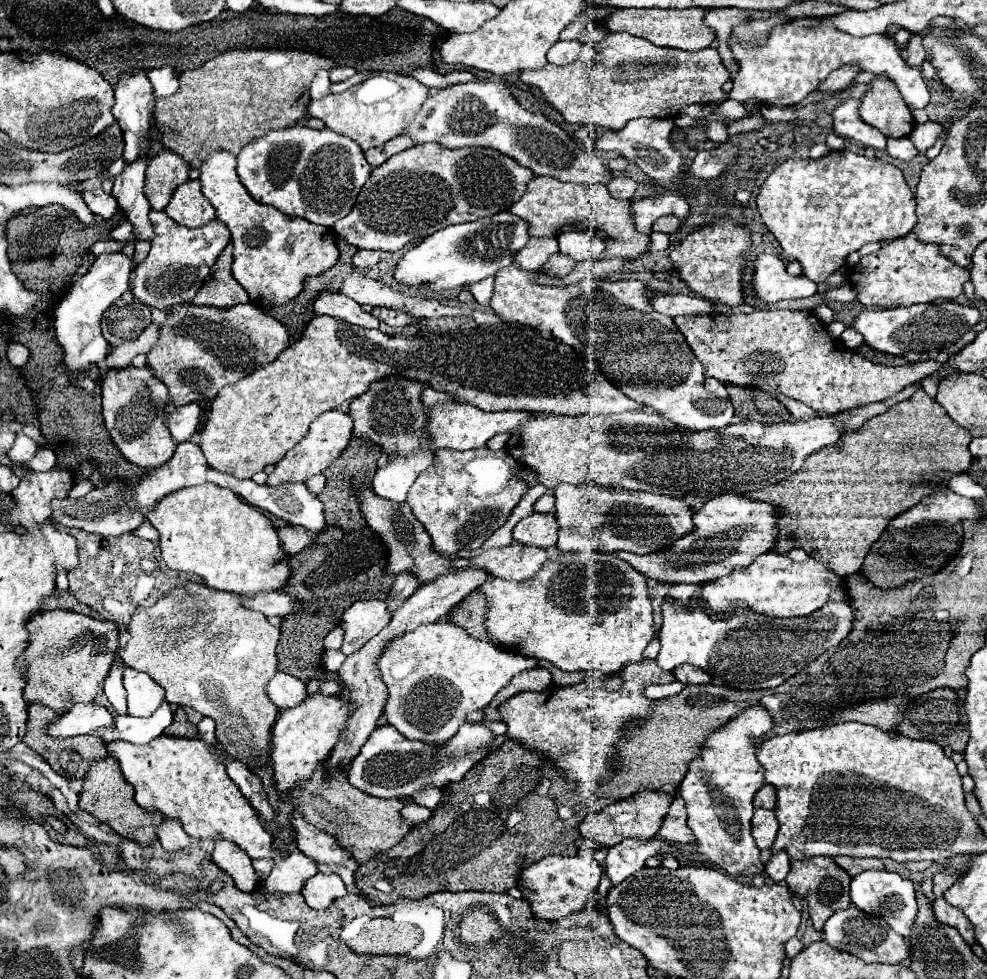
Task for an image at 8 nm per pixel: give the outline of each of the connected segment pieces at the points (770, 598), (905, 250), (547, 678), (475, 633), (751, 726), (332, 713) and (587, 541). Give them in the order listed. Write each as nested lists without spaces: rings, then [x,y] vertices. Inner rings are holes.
[[[765,553],[759,555],[749,567],[735,569],[731,575],[719,577],[711,583],[701,587],[699,603],[715,613],[727,613],[735,607],[743,605],[753,611],[759,611],[769,617],[801,617],[811,615],[813,611],[821,609],[829,601],[843,603],[847,601],[847,593],[843,589],[831,587],[841,577],[831,571],[831,567],[817,559],[807,559],[803,563],[795,563],[781,553]]]
[[[911,233],[885,243],[879,251],[849,269],[849,283],[857,289],[857,301],[865,307],[909,307],[913,303],[953,301],[961,295],[967,279],[969,271],[965,267],[955,267],[951,259],[941,259],[939,247],[919,243]]]
[[[535,667],[529,671],[523,671],[523,675],[515,675],[515,679],[511,679],[511,683],[507,683],[507,687],[503,687],[503,691],[499,691],[499,695],[495,695],[495,699],[491,701],[491,707],[485,709],[485,717],[491,721],[499,721],[499,713],[497,707],[503,699],[509,699],[509,695],[515,695],[519,691],[543,691],[551,685],[551,673],[543,667]]]
[[[475,589],[475,593],[467,595],[459,605],[451,609],[451,613],[447,615],[447,621],[465,629],[473,639],[489,641],[487,631],[485,631],[487,609],[489,609],[487,597],[479,589]]]
[[[763,707],[741,711],[731,723],[711,733],[703,743],[699,757],[689,765],[689,771],[679,785],[679,795],[685,799],[689,827],[695,835],[697,853],[705,855],[727,875],[755,877],[763,873],[759,847],[751,837],[753,797],[763,787],[763,767],[755,759],[755,739],[761,739],[773,729],[773,719]]]
[[[321,691],[307,695],[303,703],[281,709],[279,717],[271,727],[271,769],[275,779],[275,789],[281,801],[289,803],[291,791],[301,787],[311,779],[317,765],[321,765],[333,751],[335,743],[341,739],[345,723],[351,715],[353,703],[341,699],[339,695],[323,695]]]
[[[559,483],[553,489],[555,519],[559,523],[559,551],[581,551],[593,547],[595,551],[631,551],[635,555],[649,555],[673,545],[673,541],[695,531],[693,511],[683,499],[653,495],[645,491],[629,491],[601,485],[569,485]]]

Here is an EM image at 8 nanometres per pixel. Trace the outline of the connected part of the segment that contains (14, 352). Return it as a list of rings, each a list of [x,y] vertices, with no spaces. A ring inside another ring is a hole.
[[[9,343],[7,349],[7,359],[13,363],[13,367],[23,367],[29,359],[29,349],[21,343]]]

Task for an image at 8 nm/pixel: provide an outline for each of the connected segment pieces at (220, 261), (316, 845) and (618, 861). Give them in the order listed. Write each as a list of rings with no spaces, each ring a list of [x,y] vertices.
[[[231,245],[223,249],[223,253],[217,257],[215,265],[211,267],[211,273],[207,275],[203,287],[193,299],[193,305],[213,305],[219,309],[227,309],[239,303],[247,303],[249,295],[247,291],[235,281],[231,273]]]
[[[297,811],[291,815],[291,827],[295,829],[295,841],[301,853],[309,855],[317,863],[351,865],[351,855],[347,855],[343,847],[335,845],[335,839],[331,835],[323,831],[315,831],[315,827],[307,823],[303,815],[299,815]]]
[[[625,839],[609,849],[605,859],[605,873],[611,879],[611,885],[619,885],[623,879],[643,869],[643,861],[647,857],[659,853],[675,853],[677,849],[659,839],[649,839],[647,843],[635,843],[635,839]]]

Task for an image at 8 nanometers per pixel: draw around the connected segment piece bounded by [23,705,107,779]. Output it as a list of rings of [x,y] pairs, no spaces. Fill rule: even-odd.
[[[31,705],[29,707],[29,719],[27,719],[27,735],[25,735],[25,743],[37,751],[55,773],[67,777],[67,779],[83,779],[87,777],[87,771],[91,767],[93,761],[105,759],[107,751],[105,751],[105,743],[101,737],[95,735],[81,735],[81,737],[71,737],[71,739],[51,739],[47,735],[43,735],[43,723],[51,723],[51,719],[55,719],[55,711],[51,711],[49,707],[43,705]]]

